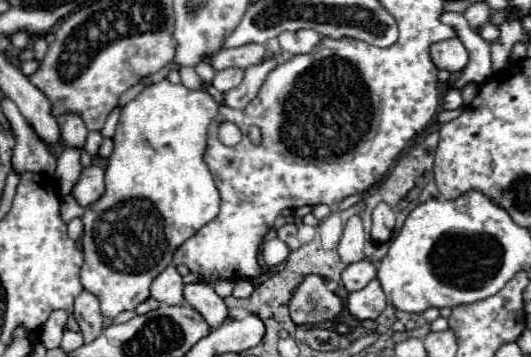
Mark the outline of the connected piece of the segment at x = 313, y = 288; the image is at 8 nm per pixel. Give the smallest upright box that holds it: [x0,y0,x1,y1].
[288,274,344,326]

